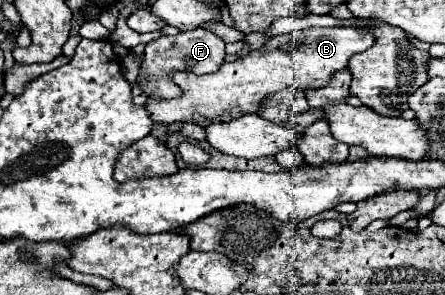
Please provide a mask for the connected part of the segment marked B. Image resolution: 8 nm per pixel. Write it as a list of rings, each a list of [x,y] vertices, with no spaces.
[[[308,27],[302,31],[276,35],[270,37],[262,49],[256,49],[234,63],[222,63],[220,71],[208,75],[184,71],[174,73],[172,79],[182,89],[182,95],[174,99],[148,97],[144,107],[154,123],[196,123],[206,129],[206,123],[224,123],[238,119],[238,115],[258,113],[266,97],[286,87],[302,91],[326,87],[336,71],[348,67],[352,55],[362,53],[372,45],[374,35],[356,27]]]

